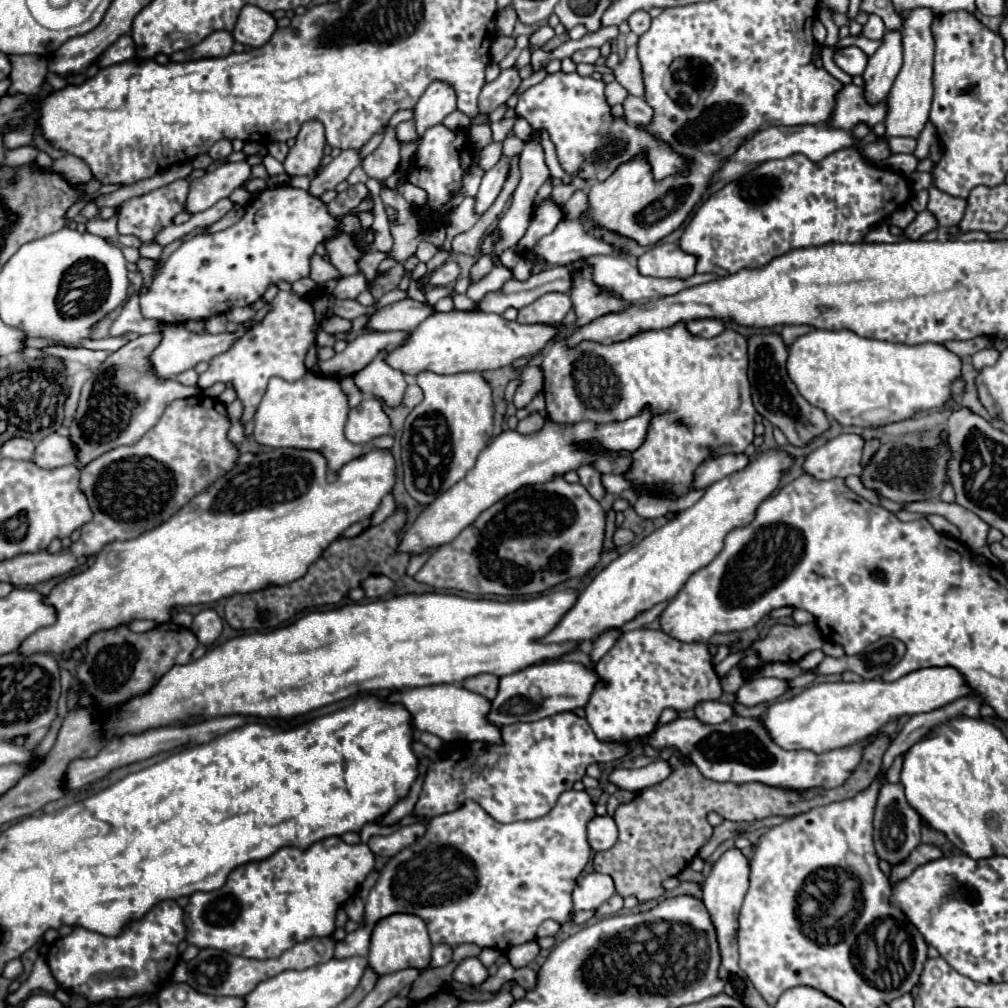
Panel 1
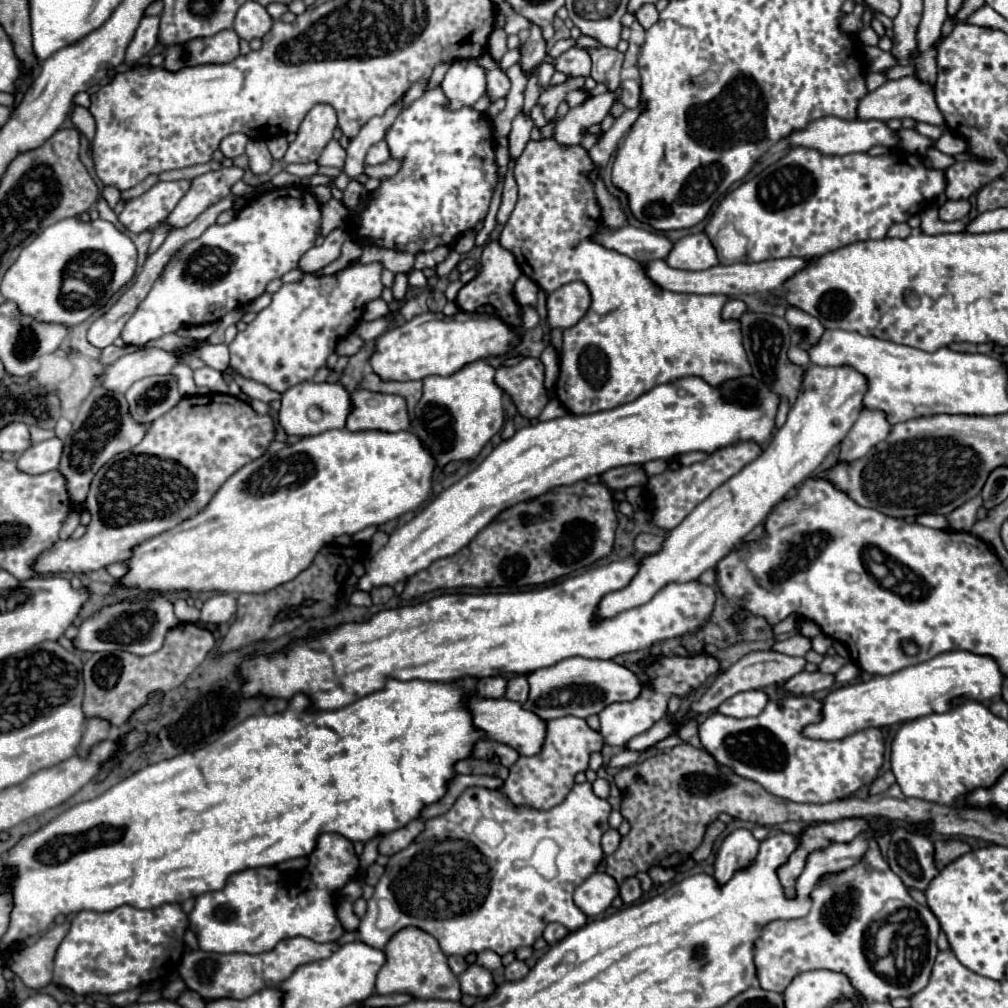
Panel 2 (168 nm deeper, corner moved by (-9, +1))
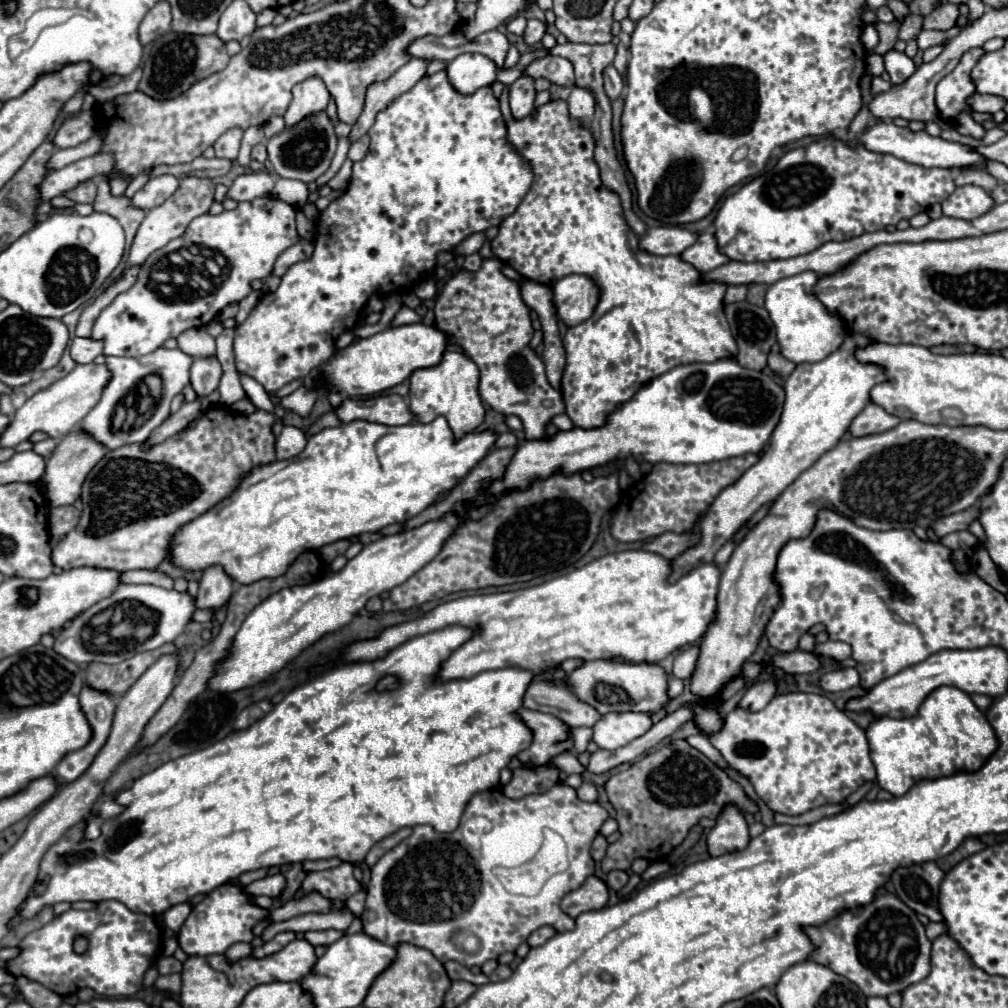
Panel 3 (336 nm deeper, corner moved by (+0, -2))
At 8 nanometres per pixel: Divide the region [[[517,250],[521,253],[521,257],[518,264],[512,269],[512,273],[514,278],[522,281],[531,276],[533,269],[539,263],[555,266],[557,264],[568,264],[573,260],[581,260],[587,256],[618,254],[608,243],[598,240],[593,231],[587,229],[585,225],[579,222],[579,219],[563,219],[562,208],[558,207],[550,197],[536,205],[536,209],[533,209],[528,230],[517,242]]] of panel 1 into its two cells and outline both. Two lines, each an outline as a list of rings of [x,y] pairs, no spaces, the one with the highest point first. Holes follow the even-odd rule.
[[[550,197],[546,198],[546,200],[536,205],[536,209],[533,209],[528,230],[526,230],[526,234],[524,234],[522,239],[517,242],[517,250],[521,255],[530,256],[538,240],[540,240],[542,236],[554,231],[554,228],[556,228],[562,220],[562,208],[558,207]]]
[[[563,219],[558,223],[556,228],[554,228],[554,231],[542,236],[542,238],[538,240],[530,256],[521,255],[518,264],[512,269],[512,273],[514,274],[514,278],[524,281],[531,276],[533,269],[535,269],[535,266],[539,265],[539,263],[555,266],[557,264],[568,264],[573,260],[581,260],[587,258],[587,256],[617,254],[617,251],[611,248],[608,243],[598,240],[593,231],[587,229],[585,225],[579,222],[579,219]]]

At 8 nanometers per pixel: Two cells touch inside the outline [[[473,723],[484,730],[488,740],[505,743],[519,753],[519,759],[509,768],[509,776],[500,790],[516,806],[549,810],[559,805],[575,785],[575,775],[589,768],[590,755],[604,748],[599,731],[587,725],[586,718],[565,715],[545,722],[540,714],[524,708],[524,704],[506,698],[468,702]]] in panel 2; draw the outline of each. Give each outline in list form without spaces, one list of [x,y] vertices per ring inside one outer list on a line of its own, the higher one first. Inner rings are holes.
[[[472,698],[468,702],[472,710],[473,723],[478,729],[484,730],[488,740],[505,743],[515,749],[519,756],[532,757],[541,753],[548,734],[548,722],[540,714],[524,708],[524,704],[506,698],[501,700],[480,700]]]
[[[565,715],[549,720],[548,734],[544,748],[537,756],[519,756],[509,768],[509,776],[500,790],[516,806],[549,810],[559,805],[575,785],[575,775],[589,768],[590,755],[604,748],[604,740],[599,731],[587,725],[586,718]]]

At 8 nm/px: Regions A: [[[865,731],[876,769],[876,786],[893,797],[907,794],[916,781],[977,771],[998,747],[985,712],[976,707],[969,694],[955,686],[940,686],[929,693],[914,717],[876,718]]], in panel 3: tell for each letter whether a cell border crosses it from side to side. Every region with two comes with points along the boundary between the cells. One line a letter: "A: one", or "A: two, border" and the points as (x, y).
A: one

